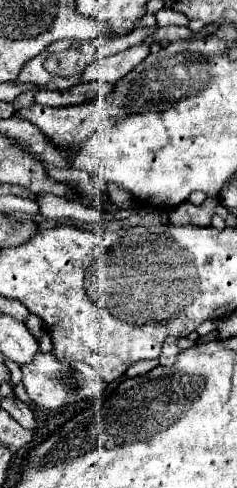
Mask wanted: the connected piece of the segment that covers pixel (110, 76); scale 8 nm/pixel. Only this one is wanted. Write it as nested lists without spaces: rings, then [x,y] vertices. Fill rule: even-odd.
[[[141,43],[135,47],[129,47],[121,53],[115,53],[111,57],[97,59],[87,65],[87,69],[81,75],[81,83],[89,81],[101,81],[101,83],[117,83],[121,81],[135,65],[139,65],[149,55],[149,45]]]

